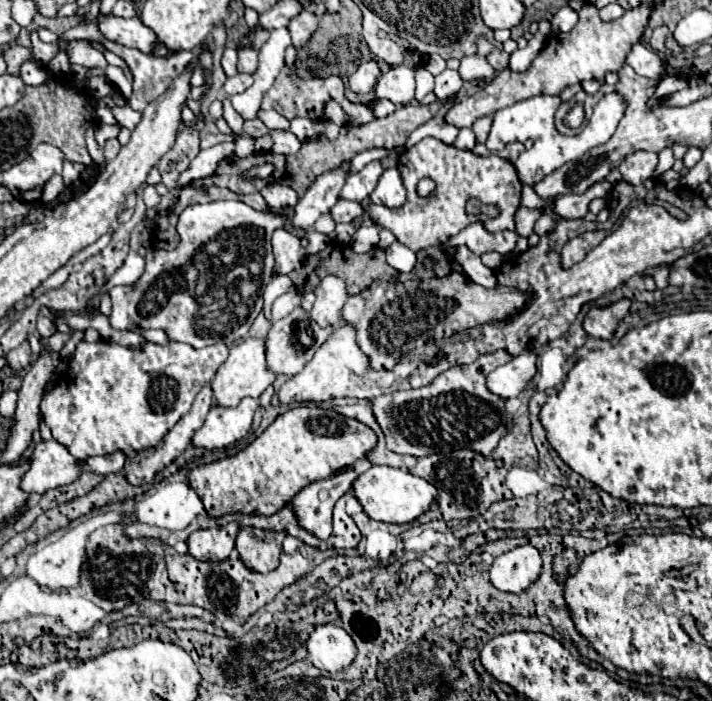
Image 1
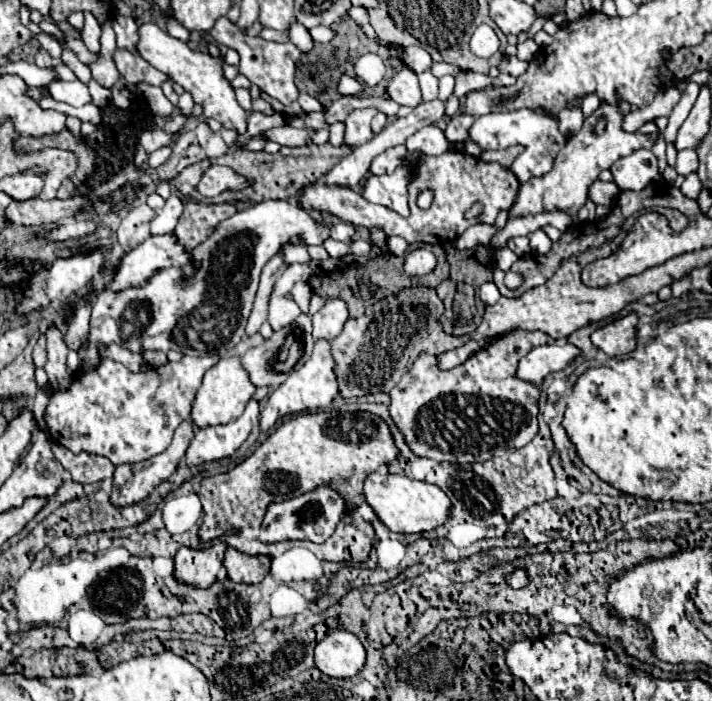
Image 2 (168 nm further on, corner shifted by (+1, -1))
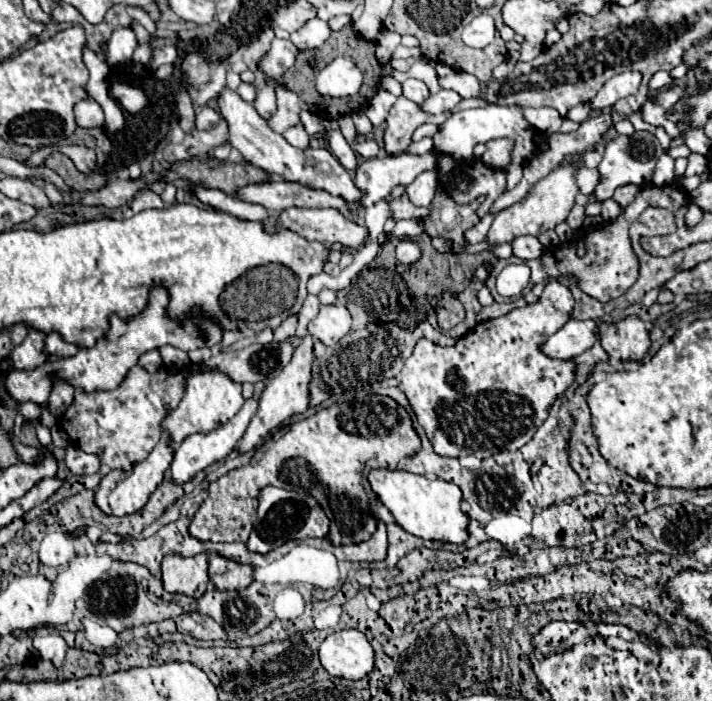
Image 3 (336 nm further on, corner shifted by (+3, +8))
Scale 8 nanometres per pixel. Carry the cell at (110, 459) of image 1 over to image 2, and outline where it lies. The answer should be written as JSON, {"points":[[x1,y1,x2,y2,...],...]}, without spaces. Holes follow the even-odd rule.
{"points":[[53,444,51,450,75,482,81,482,81,484,99,482,103,478,111,478,115,472,115,466,105,456,95,456,89,452,73,454,71,450,67,450,61,444]]}

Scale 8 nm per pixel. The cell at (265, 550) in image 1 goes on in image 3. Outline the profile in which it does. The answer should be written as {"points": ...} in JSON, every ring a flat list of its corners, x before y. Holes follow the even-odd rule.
{"points":[[209,555,209,579,215,589,223,591,243,591,253,579,253,569,249,565,239,565,231,559]]}

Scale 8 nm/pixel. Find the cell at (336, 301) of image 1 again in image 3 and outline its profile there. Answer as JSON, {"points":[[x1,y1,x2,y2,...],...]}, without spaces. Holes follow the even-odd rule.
{"points":[[339,303,321,307,319,315,309,323,309,333,325,345,339,343,339,339,345,337,349,331,351,331,351,315]]}

